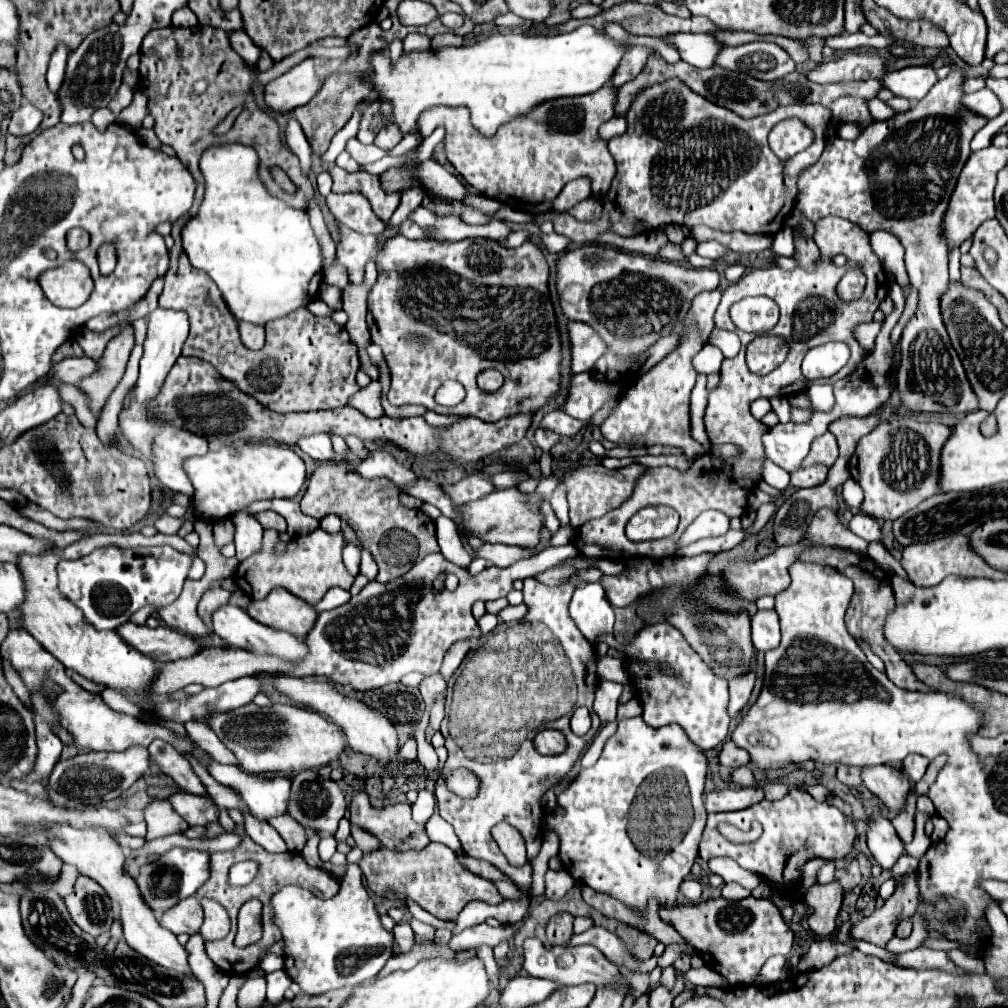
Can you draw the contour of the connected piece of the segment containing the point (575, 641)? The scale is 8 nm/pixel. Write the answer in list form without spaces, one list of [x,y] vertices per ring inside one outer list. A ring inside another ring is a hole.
[[[527,578],[525,588],[523,588],[527,614],[525,614],[523,620],[547,624],[553,630],[553,634],[561,640],[561,644],[565,648],[565,654],[567,654],[567,658],[569,658],[569,662],[573,666],[575,680],[577,680],[577,706],[587,706],[591,710],[591,688],[595,688],[597,680],[599,680],[597,678],[597,668],[595,668],[595,648],[579,632],[577,624],[571,620],[571,616],[567,612],[567,606],[569,606],[569,600],[571,600],[573,592],[575,592],[573,584],[563,584],[559,588],[549,588],[549,586],[537,582],[535,578]]]

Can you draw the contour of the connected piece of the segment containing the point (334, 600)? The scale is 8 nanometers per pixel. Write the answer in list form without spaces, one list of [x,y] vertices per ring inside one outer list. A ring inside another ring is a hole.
[[[331,588],[323,598],[321,602],[315,606],[317,612],[323,612],[323,610],[333,610],[337,606],[343,606],[345,602],[349,602],[351,594],[347,590],[341,590],[341,588]]]

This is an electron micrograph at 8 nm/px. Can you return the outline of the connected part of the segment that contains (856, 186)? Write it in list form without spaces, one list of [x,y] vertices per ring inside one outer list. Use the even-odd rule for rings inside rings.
[[[951,72],[947,78],[939,80],[923,100],[919,100],[909,112],[897,114],[891,120],[871,124],[857,140],[849,142],[843,138],[827,140],[827,146],[821,158],[805,168],[797,180],[797,208],[801,214],[817,222],[829,214],[847,218],[859,224],[867,232],[887,230],[895,234],[905,248],[905,266],[911,278],[911,286],[919,292],[919,302],[915,316],[907,322],[901,344],[899,344],[899,374],[897,374],[897,390],[907,408],[915,412],[951,412],[951,414],[967,414],[979,408],[977,394],[973,392],[965,368],[951,346],[947,330],[941,320],[939,296],[945,292],[949,274],[947,274],[947,248],[945,240],[941,240],[941,216],[949,204],[949,196],[953,192],[953,184],[957,184],[957,176],[969,158],[969,142],[975,132],[985,124],[985,120],[965,112],[961,108],[963,98],[963,74]]]

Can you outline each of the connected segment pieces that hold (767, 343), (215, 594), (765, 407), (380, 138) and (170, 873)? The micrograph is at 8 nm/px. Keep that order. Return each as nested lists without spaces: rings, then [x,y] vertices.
[[[757,336],[747,346],[747,366],[755,374],[769,374],[787,356],[787,344],[779,336]]]
[[[213,588],[213,590],[205,592],[205,596],[203,596],[201,602],[199,602],[199,616],[201,616],[205,622],[211,622],[213,612],[215,612],[219,606],[223,606],[223,604],[229,600],[229,596],[231,596],[231,592],[223,590],[223,588]]]
[[[759,398],[751,404],[751,414],[755,418],[763,418],[767,412],[771,412],[771,402],[767,398]]]
[[[385,126],[375,138],[375,146],[379,146],[381,150],[391,150],[391,148],[395,148],[401,142],[401,138],[403,136],[401,136],[401,132],[397,132],[397,128]]]
[[[173,848],[171,852],[163,854],[157,862],[143,864],[137,876],[141,894],[153,910],[167,910],[179,900],[193,896],[205,884],[205,880],[209,880],[209,854],[185,848]]]

